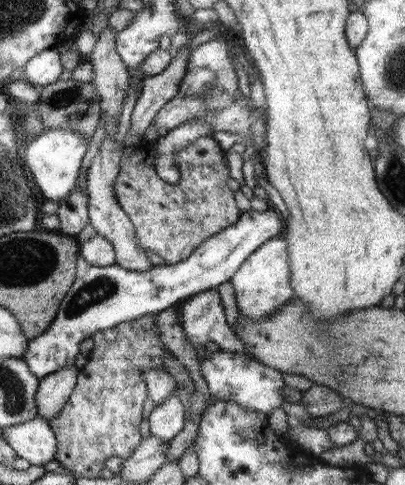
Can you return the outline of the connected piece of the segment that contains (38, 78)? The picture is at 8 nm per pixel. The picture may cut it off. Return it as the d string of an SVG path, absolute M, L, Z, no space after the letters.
M55 47L39 52L24 65L18 75L33 86L40 87L59 81L63 70L60 53Z

